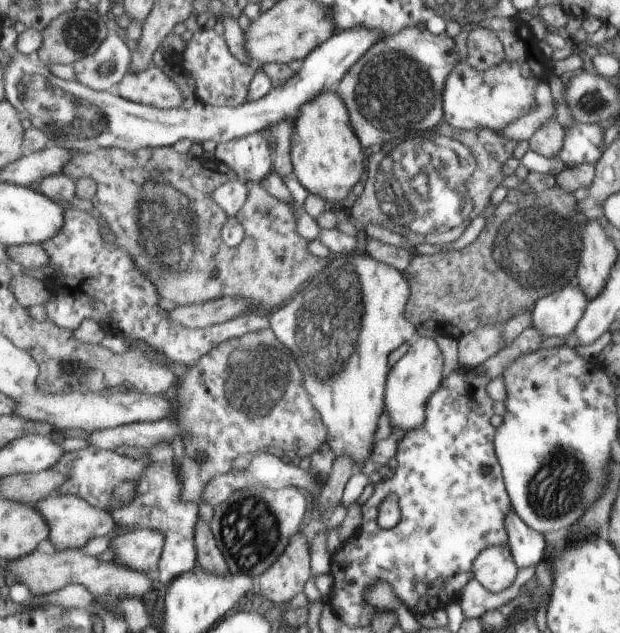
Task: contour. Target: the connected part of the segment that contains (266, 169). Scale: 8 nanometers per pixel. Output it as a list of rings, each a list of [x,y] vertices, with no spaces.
[[[263,131],[234,140],[217,150],[216,160],[234,170],[243,181],[261,181],[271,173],[271,147]]]

